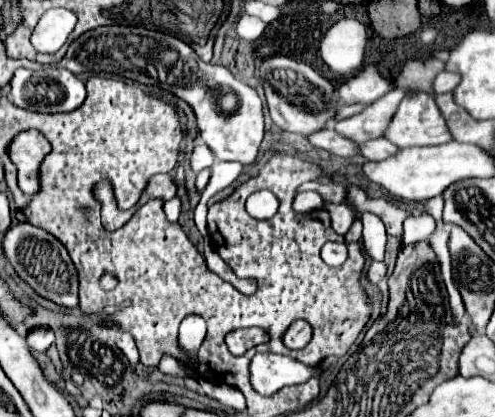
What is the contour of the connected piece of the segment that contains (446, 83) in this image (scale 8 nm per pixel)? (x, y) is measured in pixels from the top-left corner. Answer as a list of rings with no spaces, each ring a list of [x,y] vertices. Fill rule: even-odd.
[[[443,70],[443,72],[437,74],[437,78],[433,82],[433,88],[435,88],[437,94],[441,94],[441,92],[451,92],[457,84],[459,84],[459,74]]]

